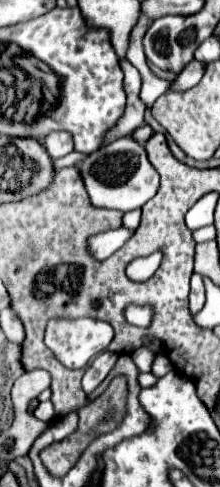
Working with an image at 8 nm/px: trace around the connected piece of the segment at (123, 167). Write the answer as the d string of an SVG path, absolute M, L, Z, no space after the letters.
M131 136L119 138L97 152L91 152L87 158L77 162L77 168L81 172L85 190L91 198L91 204L97 208L113 208L121 212L137 210L147 200L151 200L159 190L159 176L157 170L149 164L145 156L145 148L137 144Z

